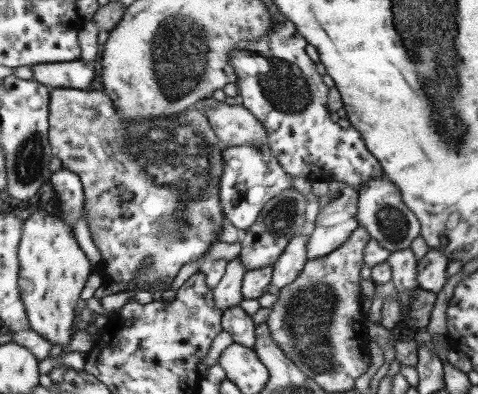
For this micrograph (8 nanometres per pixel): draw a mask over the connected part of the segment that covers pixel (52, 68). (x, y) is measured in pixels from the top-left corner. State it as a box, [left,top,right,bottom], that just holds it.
[31,59,94,90]

